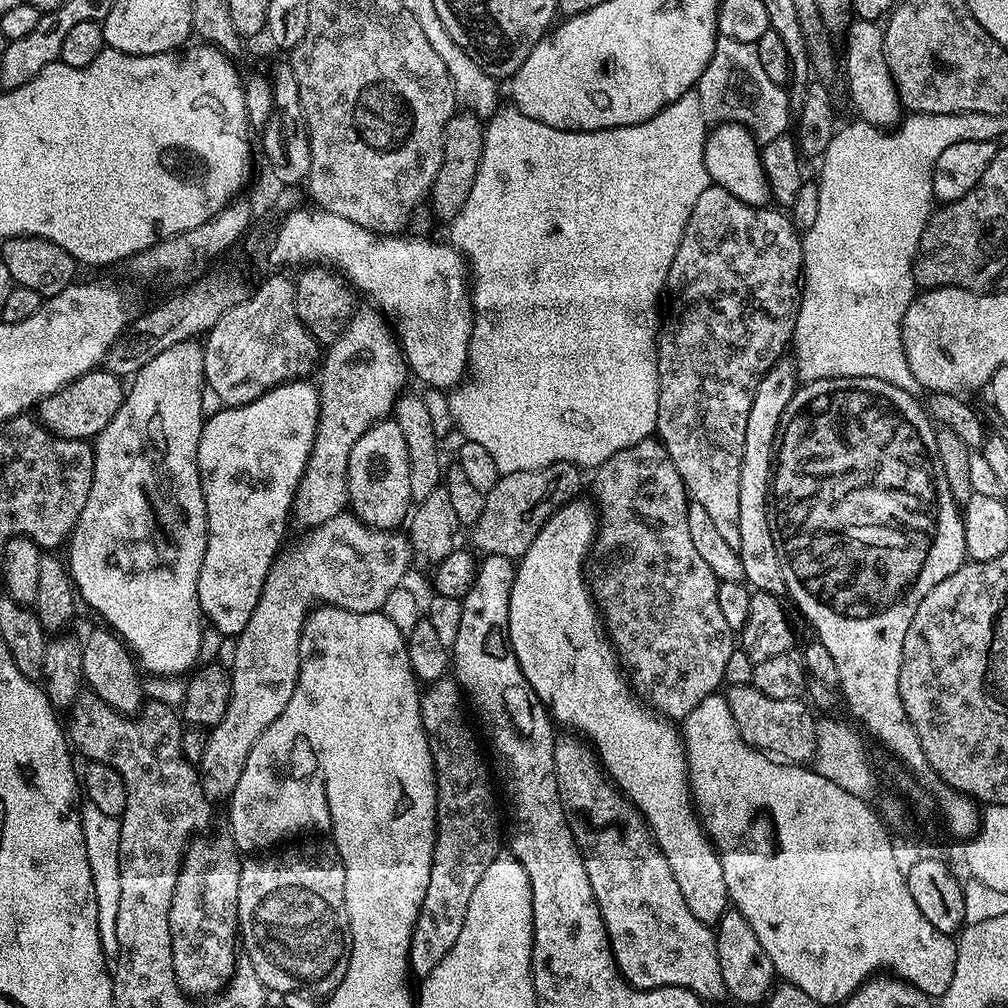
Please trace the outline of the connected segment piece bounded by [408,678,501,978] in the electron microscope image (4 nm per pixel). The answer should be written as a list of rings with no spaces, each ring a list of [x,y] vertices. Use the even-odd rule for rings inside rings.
[[[452,678],[431,681],[420,697],[420,717],[436,771],[436,841],[430,881],[415,920],[408,955],[409,969],[418,978],[428,976],[458,940],[470,897],[482,882],[486,866],[501,851],[496,796],[476,736],[464,717],[463,703],[462,689]]]

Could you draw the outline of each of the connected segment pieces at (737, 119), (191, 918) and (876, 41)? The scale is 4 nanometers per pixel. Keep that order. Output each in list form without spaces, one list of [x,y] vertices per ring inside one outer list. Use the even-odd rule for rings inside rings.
[[[719,35],[714,54],[696,87],[702,112],[709,123],[736,123],[747,128],[757,143],[764,145],[785,135],[792,122],[791,97],[787,89],[767,77],[758,59],[756,45]]]
[[[227,835],[213,840],[193,839],[189,843],[178,874],[174,898],[170,906],[170,934],[172,935],[172,965],[180,987],[193,998],[211,998],[232,981],[238,959],[238,878],[241,857]]]
[[[853,19],[847,25],[848,37],[842,46],[842,76],[848,79],[848,96],[856,107],[855,115],[885,130],[899,125],[902,120],[902,105],[892,80],[890,66],[884,54],[884,29],[875,20]]]

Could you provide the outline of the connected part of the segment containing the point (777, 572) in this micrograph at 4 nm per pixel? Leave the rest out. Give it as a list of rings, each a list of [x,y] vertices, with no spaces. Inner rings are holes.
[[[782,358],[758,382],[750,418],[746,418],[746,443],[742,446],[742,470],[738,474],[738,538],[744,580],[757,592],[784,592],[782,566],[776,556],[776,543],[768,525],[770,481],[774,471],[774,453],[778,447],[780,419],[798,387],[796,362]]]

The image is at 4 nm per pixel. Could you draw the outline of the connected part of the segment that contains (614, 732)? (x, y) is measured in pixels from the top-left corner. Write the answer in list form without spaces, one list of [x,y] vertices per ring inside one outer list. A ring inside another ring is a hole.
[[[584,498],[569,500],[552,513],[542,530],[538,530],[534,542],[530,542],[530,550],[519,557],[510,590],[508,645],[518,658],[526,682],[530,682],[532,695],[550,710],[551,719],[559,727],[561,724],[568,728],[564,730],[571,730],[590,741],[608,779],[644,816],[652,837],[660,844],[662,854],[666,854],[666,862],[670,862],[670,870],[674,870],[674,878],[682,889],[682,898],[686,898],[694,916],[704,924],[715,926],[730,908],[726,874],[722,874],[720,855],[700,823],[692,798],[688,755],[681,729],[636,696],[627,677],[618,672],[621,661],[616,659],[615,649],[608,643],[599,609],[589,592],[585,562],[594,543],[597,518],[595,509],[588,506]]]

